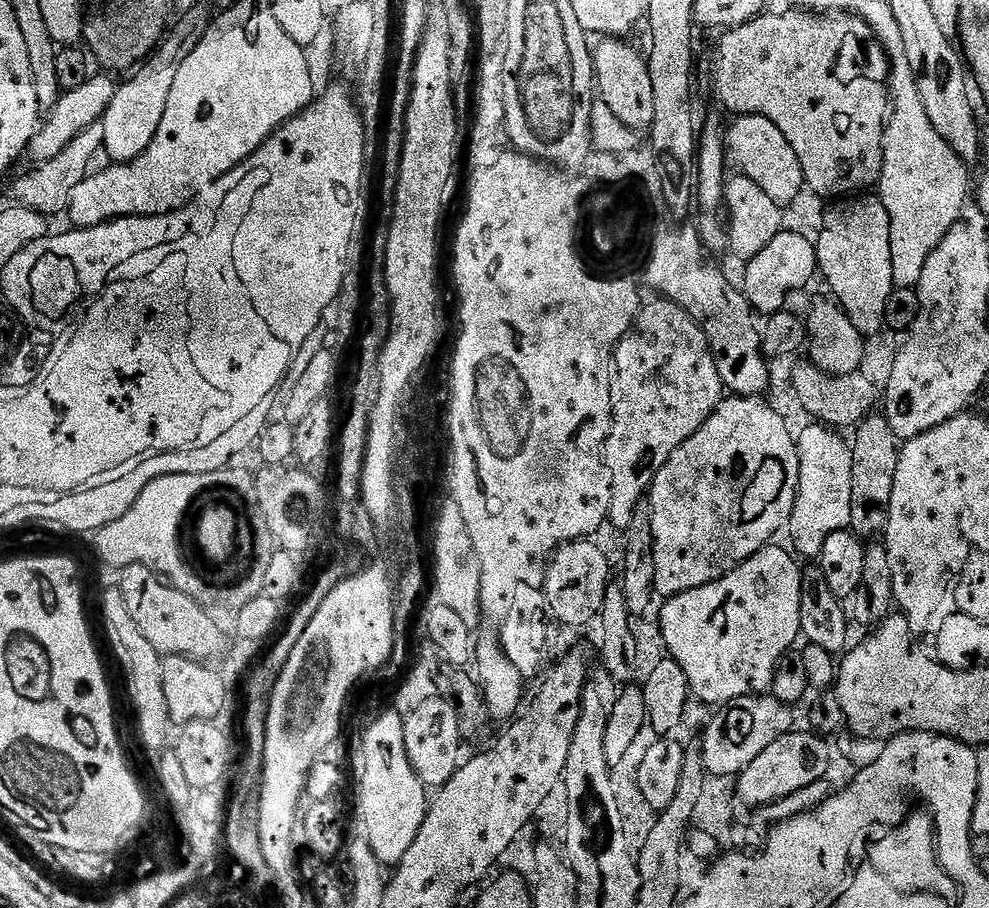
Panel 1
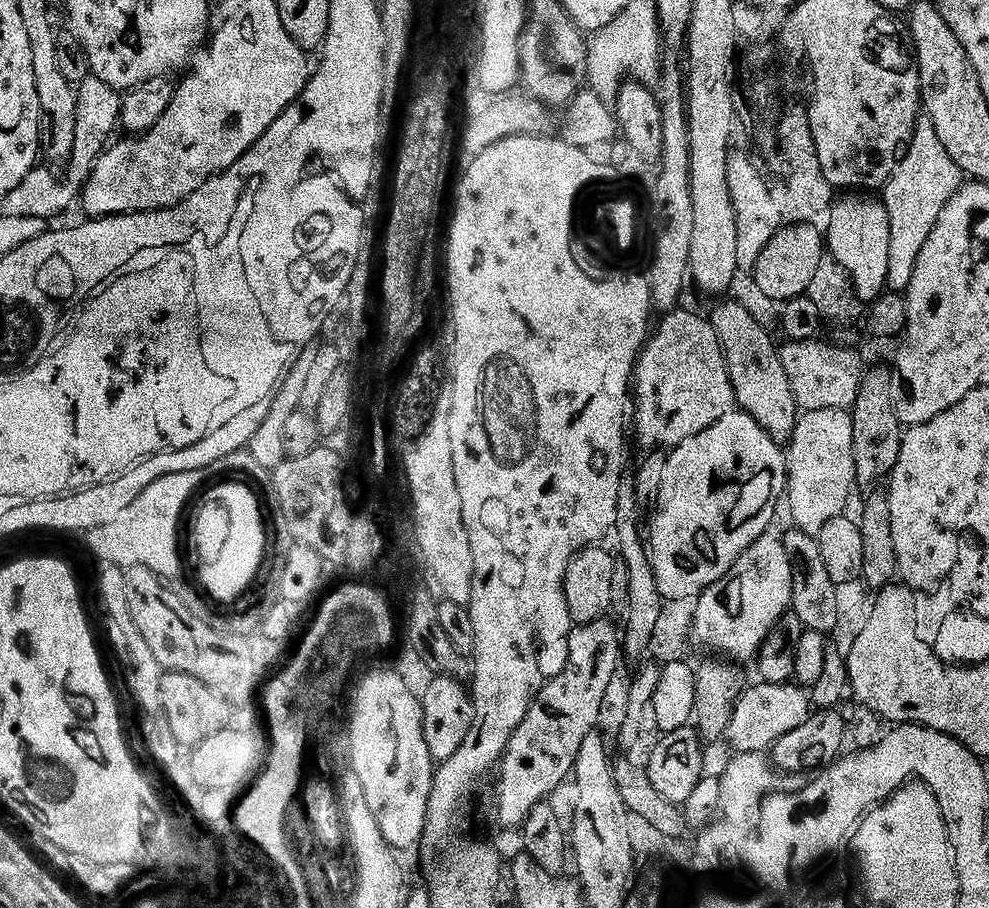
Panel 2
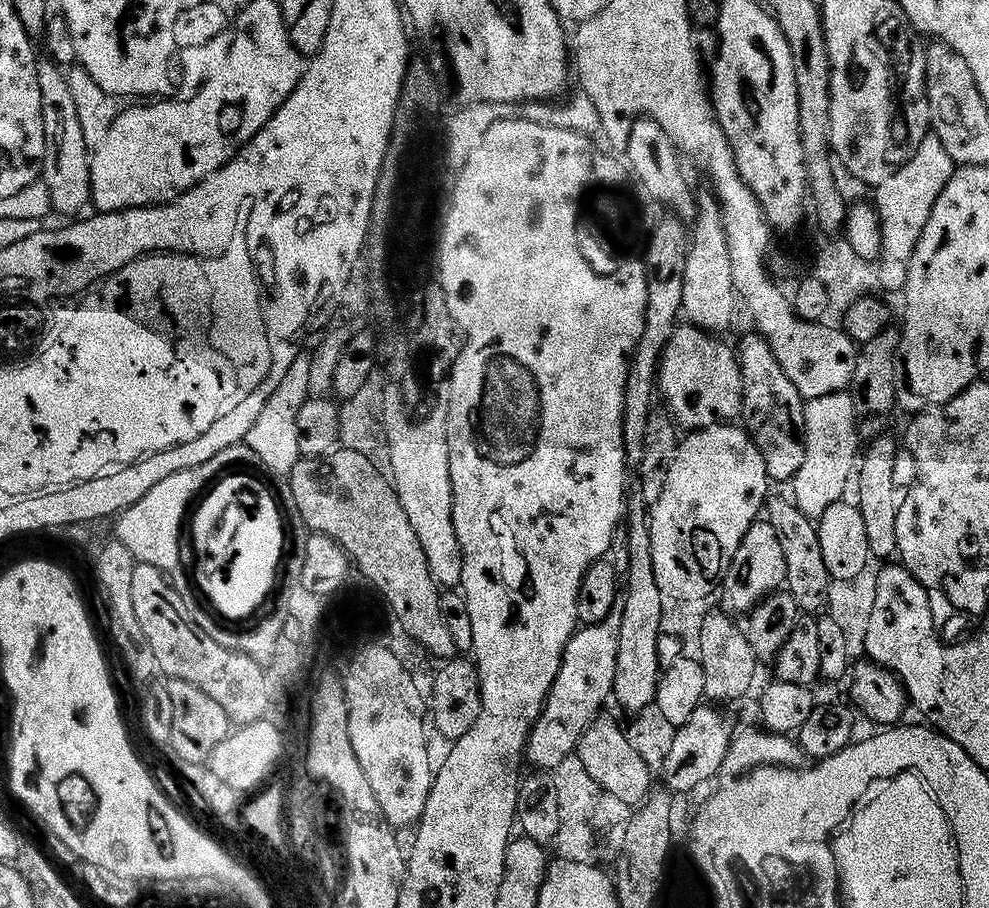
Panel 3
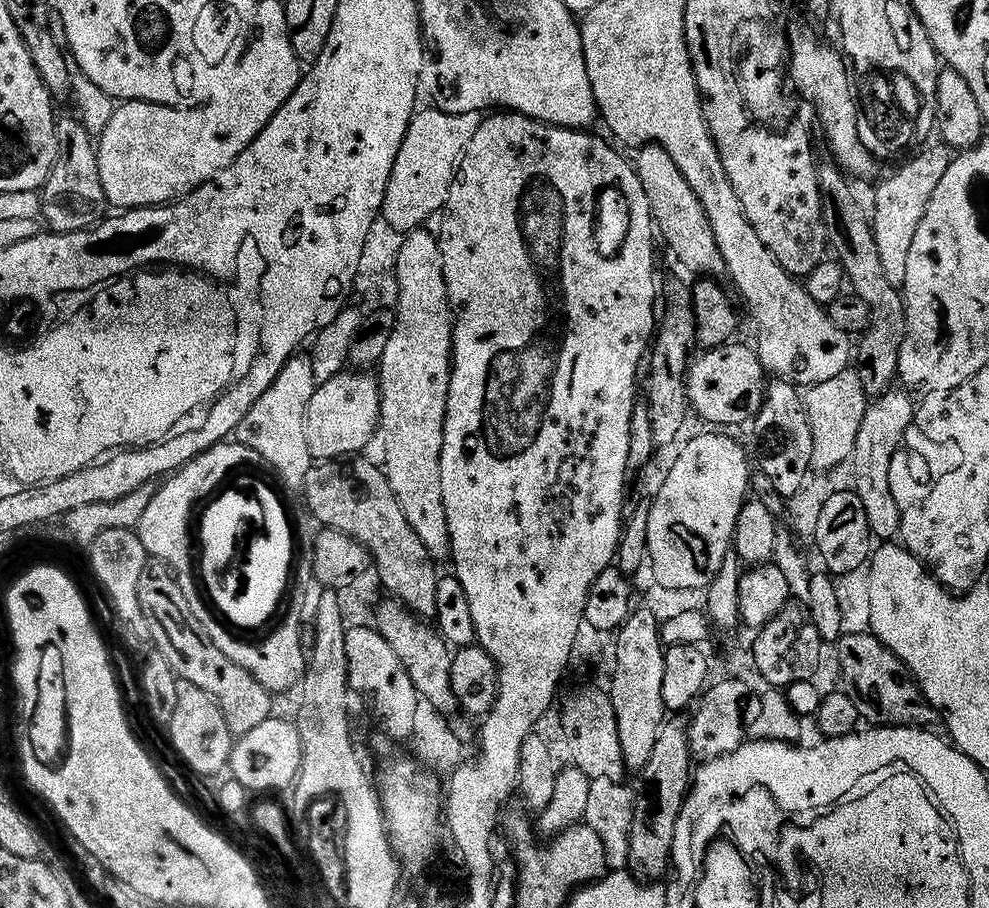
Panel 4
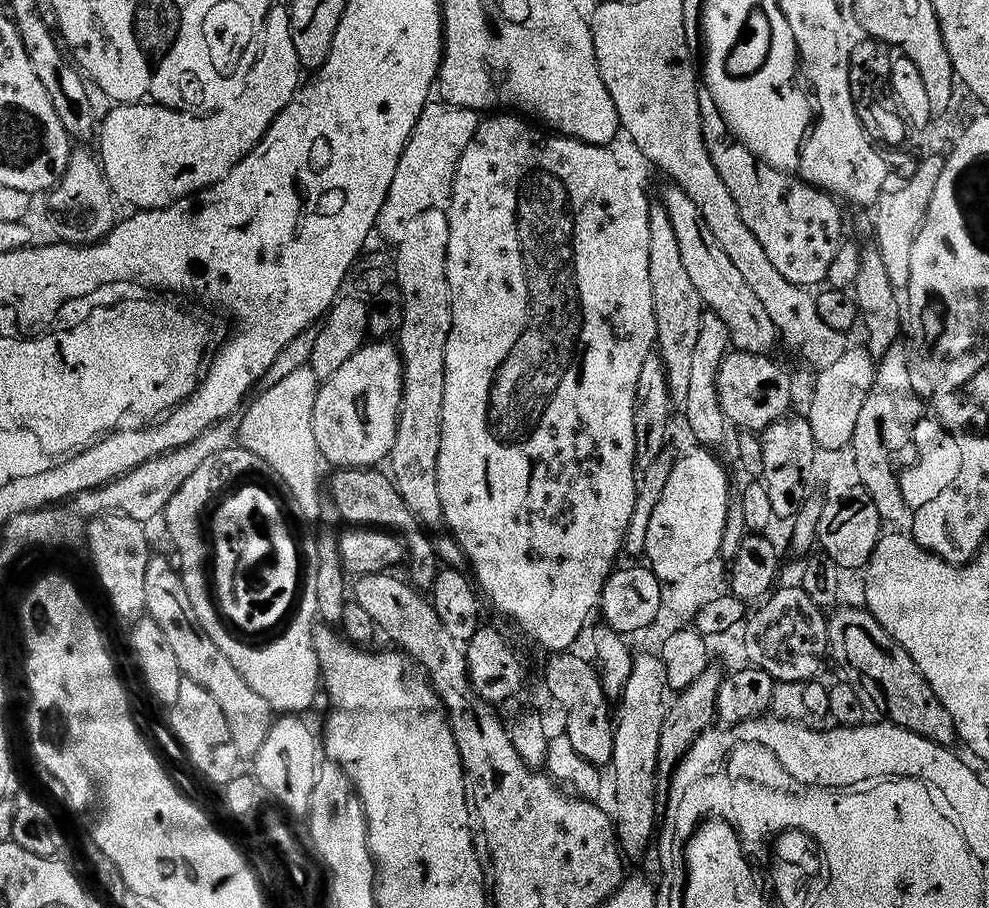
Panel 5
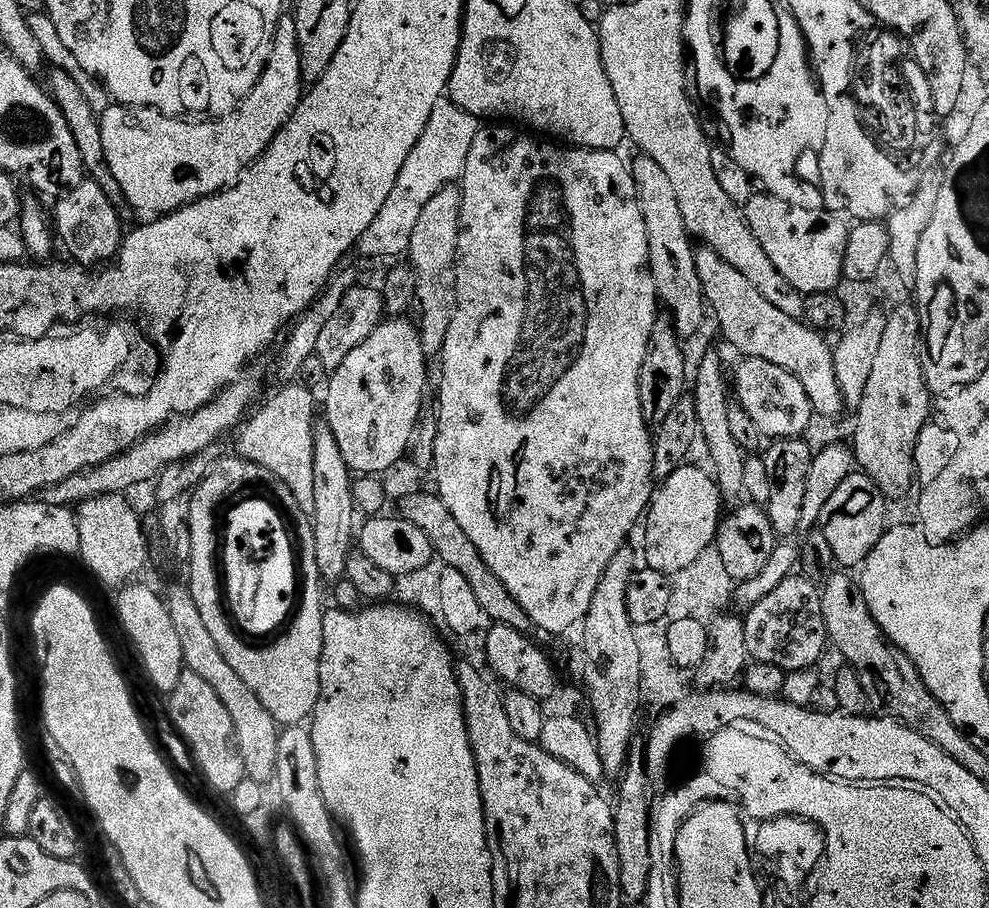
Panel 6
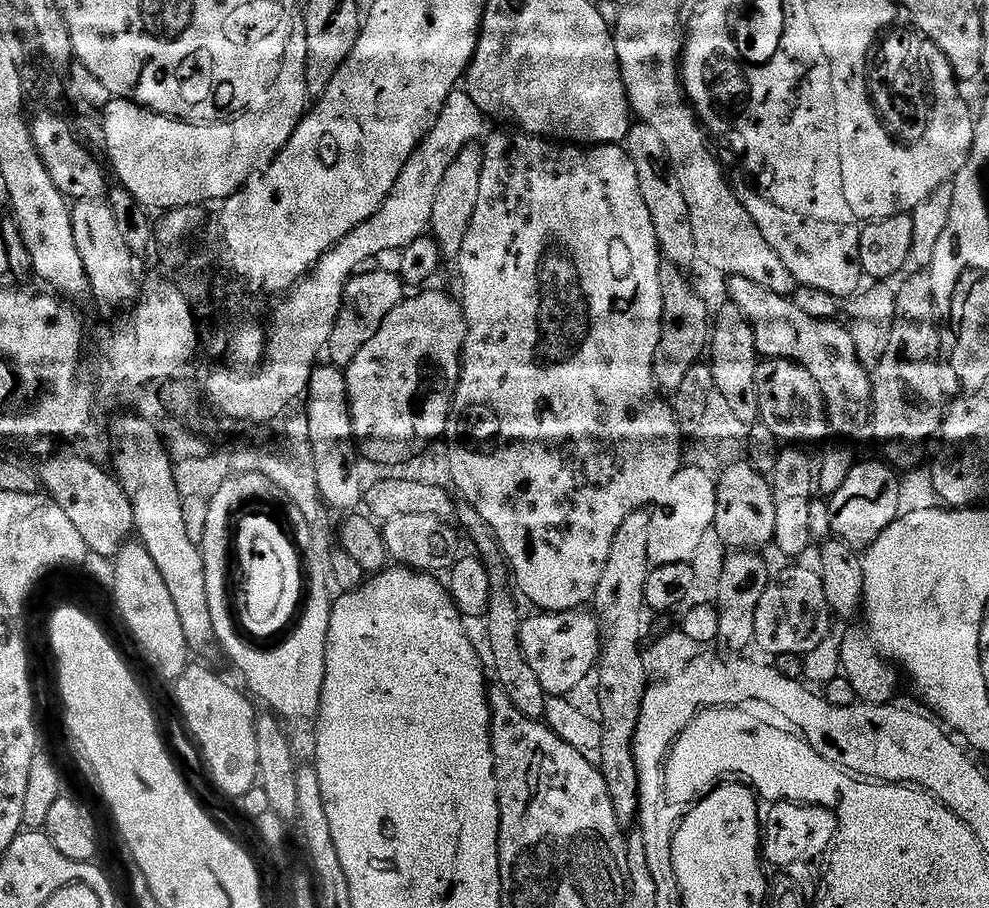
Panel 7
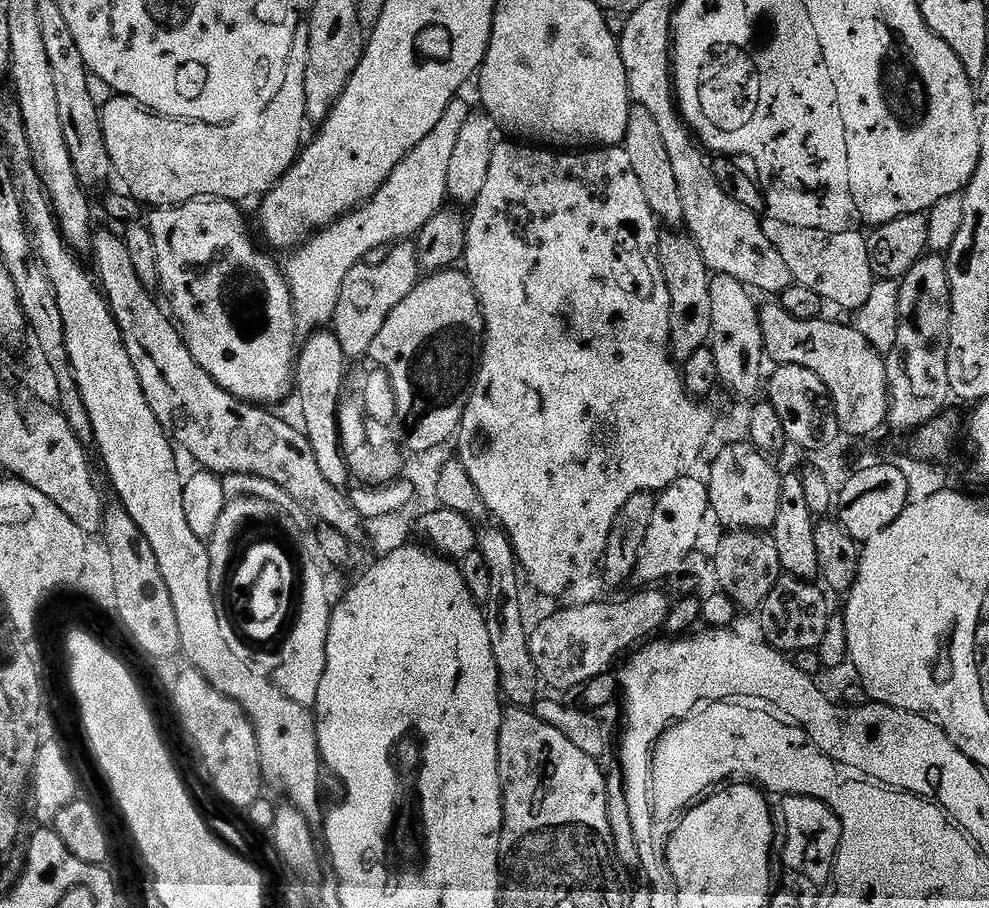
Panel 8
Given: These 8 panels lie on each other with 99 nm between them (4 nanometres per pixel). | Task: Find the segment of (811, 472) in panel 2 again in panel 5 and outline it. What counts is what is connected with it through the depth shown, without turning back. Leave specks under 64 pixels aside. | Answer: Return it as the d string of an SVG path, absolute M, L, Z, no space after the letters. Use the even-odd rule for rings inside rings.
M852 346L849 347L846 354L842 354L842 358L838 358L838 362L834 362L834 366L819 369L817 376L820 377L817 378L816 389L812 392L812 405L809 406L808 412L806 412L806 419L814 430L817 449L826 452L840 452L851 445L854 430L858 426L858 418L862 414L862 406L866 406L866 398L870 398L870 390L874 386L876 366L877 361L868 353L867 347L860 346L860 348L856 348L856 346Z

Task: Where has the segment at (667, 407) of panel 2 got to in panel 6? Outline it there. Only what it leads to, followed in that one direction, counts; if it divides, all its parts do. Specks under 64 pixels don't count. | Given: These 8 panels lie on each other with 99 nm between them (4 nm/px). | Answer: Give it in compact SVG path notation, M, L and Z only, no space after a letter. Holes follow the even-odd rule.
M749 356L739 361L736 368L736 384L734 380L734 396L742 407L754 418L754 426L758 426L761 437L776 440L795 440L805 435L804 431L814 421L812 403L798 378L782 366L774 366L774 362L766 362L762 358Z

